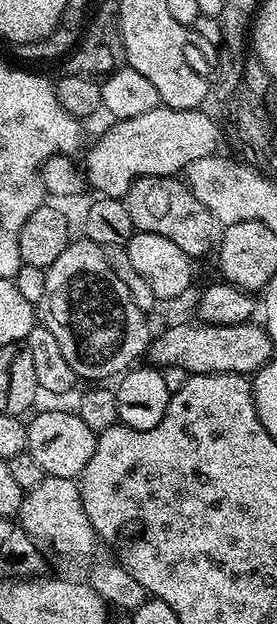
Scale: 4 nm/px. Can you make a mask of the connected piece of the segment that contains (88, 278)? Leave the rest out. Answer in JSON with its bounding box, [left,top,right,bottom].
[35,239,151,383]

